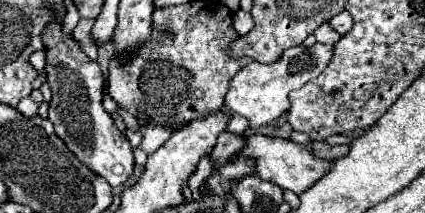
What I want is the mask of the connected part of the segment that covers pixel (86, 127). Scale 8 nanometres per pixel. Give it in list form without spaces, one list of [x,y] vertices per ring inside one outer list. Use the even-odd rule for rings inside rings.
[[[62,23],[48,25],[44,29],[46,45],[46,75],[52,87],[52,103],[48,107],[48,119],[54,123],[56,135],[72,149],[72,153],[88,165],[96,175],[104,177],[112,187],[120,187],[134,173],[134,153],[128,139],[114,125],[112,117],[102,107],[104,77],[96,61],[90,61],[72,35],[62,33]]]

